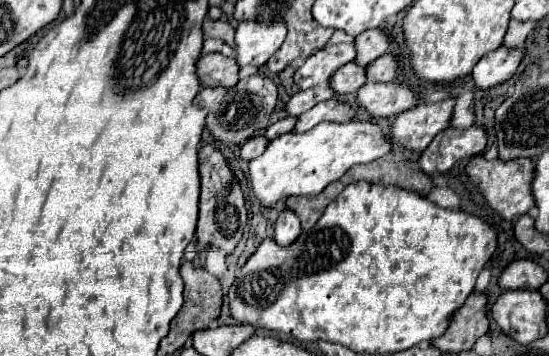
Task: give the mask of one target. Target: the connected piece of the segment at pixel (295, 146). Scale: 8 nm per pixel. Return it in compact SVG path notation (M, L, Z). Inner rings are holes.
M371 120L323 122L305 134L283 134L269 142L267 150L249 162L253 192L261 204L273 206L277 200L299 194L321 194L325 186L339 180L351 166L369 164L393 150L381 126Z

